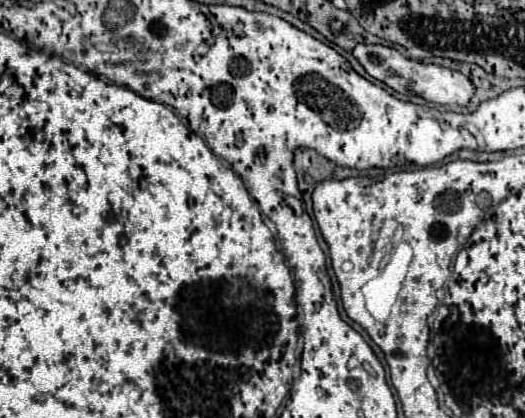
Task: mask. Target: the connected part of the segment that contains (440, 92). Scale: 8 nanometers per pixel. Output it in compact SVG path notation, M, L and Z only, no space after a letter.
M358 44L352 54L356 56L356 60L366 68L366 72L376 78L382 80L384 84L388 84L392 90L412 96L418 94L422 96L426 102L434 102L434 104L458 104L458 106L468 106L470 98L474 96L476 88L470 82L470 78L466 78L462 72L458 70L450 70L438 64L424 64L424 62L416 62L416 60L408 60L404 58L398 50L388 48L388 46L378 46L378 44Z

